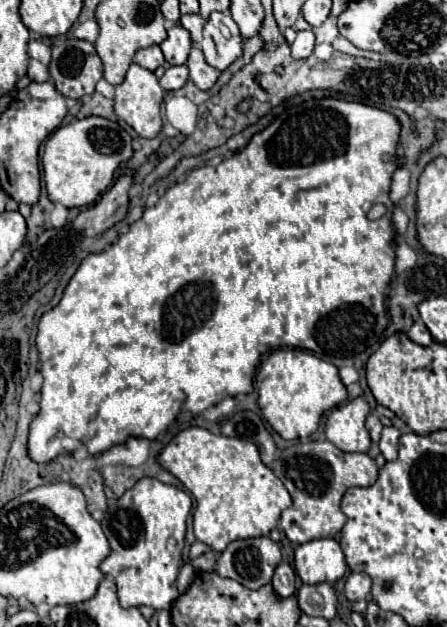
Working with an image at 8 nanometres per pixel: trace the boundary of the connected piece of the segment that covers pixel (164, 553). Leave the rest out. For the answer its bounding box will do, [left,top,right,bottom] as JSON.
[100,477,192,611]

